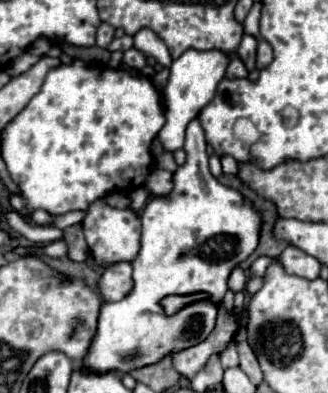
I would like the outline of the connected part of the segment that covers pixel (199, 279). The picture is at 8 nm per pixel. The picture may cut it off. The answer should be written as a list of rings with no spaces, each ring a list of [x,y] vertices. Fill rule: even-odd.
[[[195,117],[187,125],[183,145],[187,163],[173,173],[173,191],[167,197],[153,197],[141,213],[141,249],[133,259],[135,287],[125,299],[103,303],[97,335],[93,337],[89,355],[83,359],[87,369],[99,373],[119,371],[123,375],[203,341],[215,325],[217,305],[227,291],[231,269],[255,251],[261,217],[243,195],[221,185],[211,175],[205,145],[205,131]],[[197,291],[207,291],[211,299],[193,303],[173,317],[167,317],[159,307],[165,295]]]

